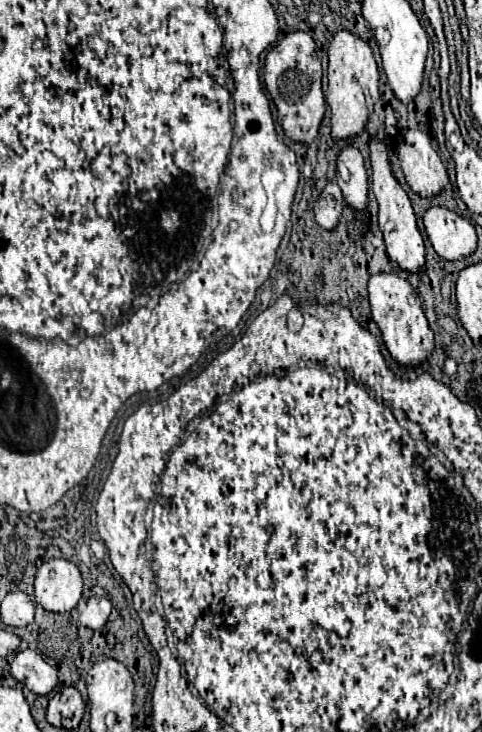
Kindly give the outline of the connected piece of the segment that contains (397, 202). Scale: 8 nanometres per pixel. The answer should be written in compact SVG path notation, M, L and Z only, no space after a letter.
M379 137L371 139L369 147L371 147L371 165L373 165L373 193L379 203L379 227L383 233L385 251L387 251L389 259L399 265L401 271L421 275L421 273L425 273L425 243L417 229L411 201L391 173L387 147L381 143L381 139Z

